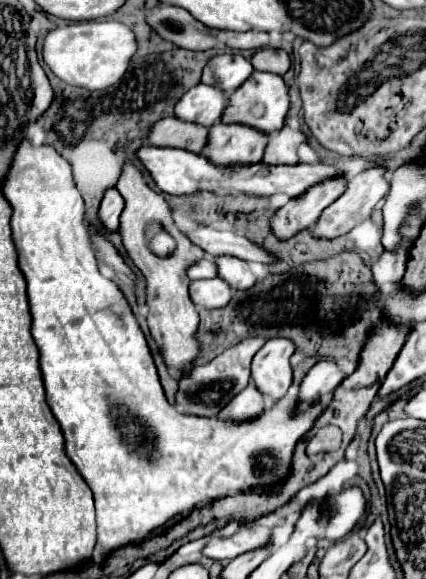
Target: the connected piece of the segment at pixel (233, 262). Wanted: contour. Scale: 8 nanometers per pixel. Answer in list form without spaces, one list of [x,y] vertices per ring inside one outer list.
[[[220,255],[214,257],[214,265],[218,267],[218,277],[230,283],[232,289],[250,289],[256,283],[256,275],[250,271],[248,263],[238,257]]]

